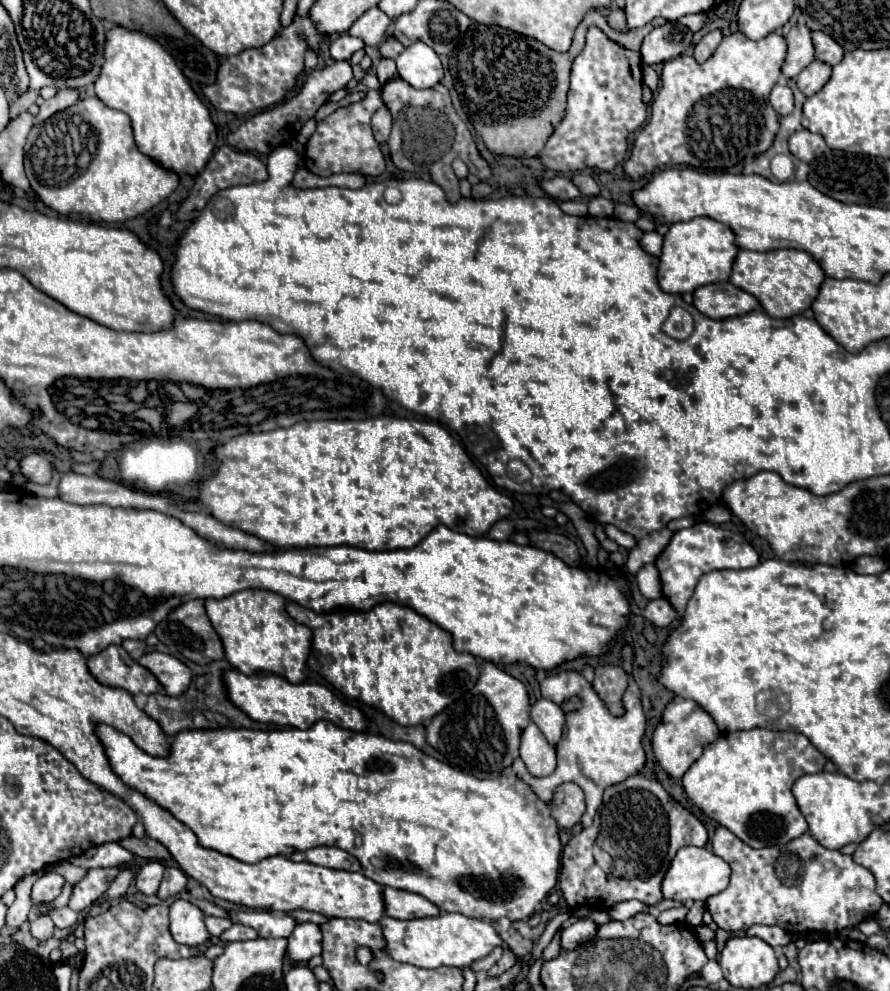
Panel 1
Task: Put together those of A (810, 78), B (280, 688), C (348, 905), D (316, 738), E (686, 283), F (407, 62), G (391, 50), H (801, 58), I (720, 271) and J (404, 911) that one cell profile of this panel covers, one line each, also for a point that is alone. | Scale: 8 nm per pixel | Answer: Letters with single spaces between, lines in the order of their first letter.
A
B
C
D
E I
F
G
H
J

